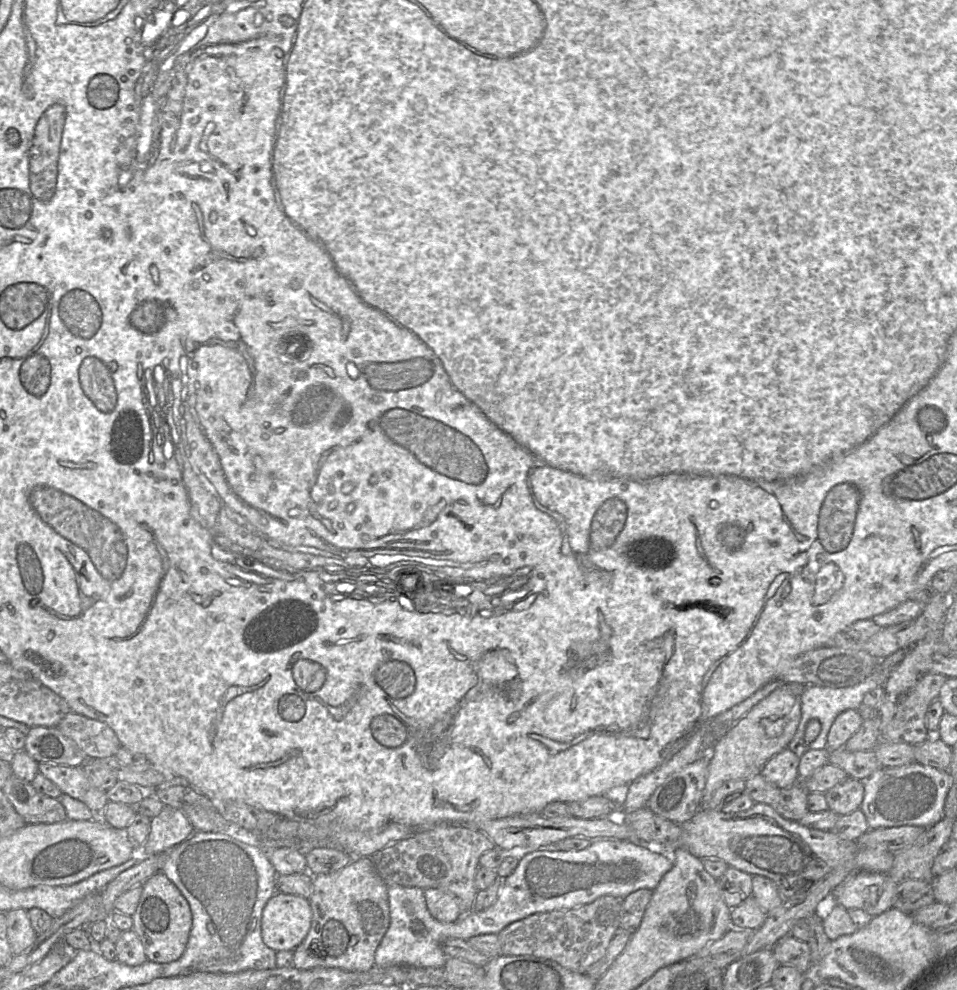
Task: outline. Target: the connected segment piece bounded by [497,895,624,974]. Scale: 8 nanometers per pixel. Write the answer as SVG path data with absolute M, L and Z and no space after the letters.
M606 895L596 899L592 903L577 908L535 913L524 919L515 921L497 934L502 955L535 956L537 958L552 960L568 970L585 974L590 966L598 962L605 955L609 943L620 929L623 899Z

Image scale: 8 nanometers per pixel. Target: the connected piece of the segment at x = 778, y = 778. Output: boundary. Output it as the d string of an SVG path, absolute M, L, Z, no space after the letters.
M786 747L764 765L761 775L779 789L789 788L798 781L799 762L800 757Z

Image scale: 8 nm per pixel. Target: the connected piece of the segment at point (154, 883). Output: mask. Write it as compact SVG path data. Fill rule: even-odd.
M157 872L142 884L142 893L131 918L132 930L141 940L147 960L170 963L181 957L192 927L192 913L186 898L164 873Z

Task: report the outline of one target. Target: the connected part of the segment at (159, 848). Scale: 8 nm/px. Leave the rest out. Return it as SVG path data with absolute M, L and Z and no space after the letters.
M165 805L162 811L151 819L150 833L141 853L144 856L165 854L187 840L193 832L193 825L182 811Z

